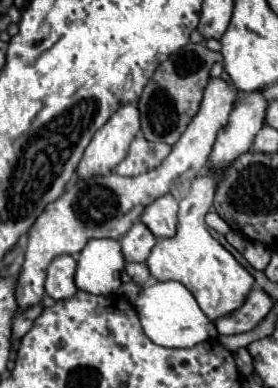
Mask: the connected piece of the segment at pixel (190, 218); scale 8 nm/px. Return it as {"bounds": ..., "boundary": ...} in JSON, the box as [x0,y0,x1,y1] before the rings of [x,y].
{"bounds":[146,173,254,321],"boundary":[[[204,173],[202,177],[194,179],[188,195],[180,201],[178,225],[174,237],[158,239],[150,257],[146,259],[150,275],[156,281],[172,279],[186,285],[186,289],[196,297],[204,315],[212,321],[218,319],[218,315],[226,315],[234,311],[234,307],[240,307],[242,299],[246,299],[246,291],[250,291],[250,287],[254,285],[252,275],[234,259],[234,255],[228,249],[224,249],[210,235],[204,221],[220,179],[222,175],[210,175],[210,173]]]}

